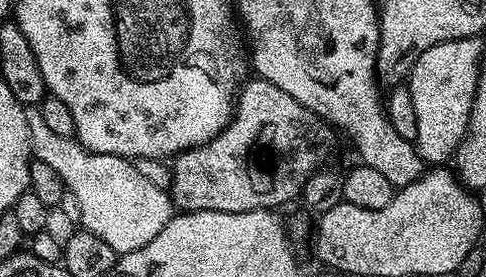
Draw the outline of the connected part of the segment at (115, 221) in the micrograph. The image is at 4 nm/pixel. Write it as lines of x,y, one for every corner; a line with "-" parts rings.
37,107
26,108
30,151
33,159
48,162
66,184
66,191
78,203
81,227
108,242
116,254
140,250
152,242
175,215
174,201
167,189
172,182
171,165
166,160
140,158
133,160
112,154
96,154
82,147
74,138
60,138
44,123

